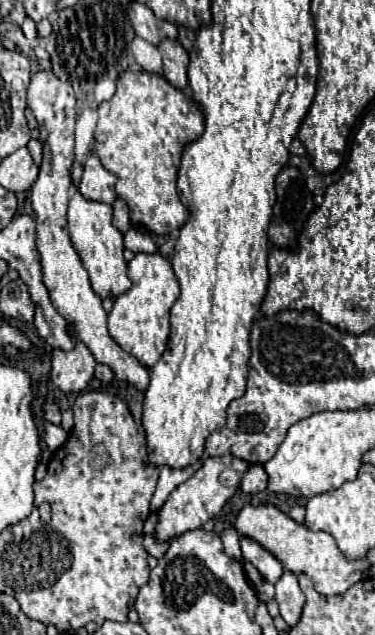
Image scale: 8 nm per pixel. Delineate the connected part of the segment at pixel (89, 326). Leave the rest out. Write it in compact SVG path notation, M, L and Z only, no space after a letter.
M39 70L31 76L27 88L27 106L39 122L43 142L43 162L39 176L31 188L31 206L37 222L37 250L41 256L43 284L49 290L49 298L57 312L71 324L77 340L81 340L101 364L107 364L115 376L123 382L133 384L145 392L149 386L149 370L141 366L129 352L125 352L107 330L107 314L101 306L101 298L91 290L87 270L83 268L67 234L67 204L71 188L71 166L75 160L75 94L69 82L61 82L53 72Z

